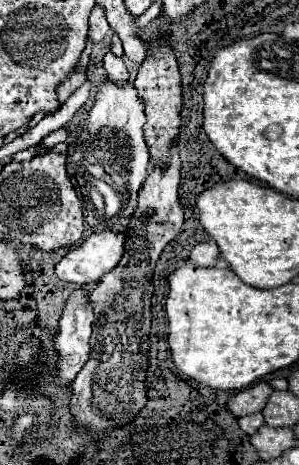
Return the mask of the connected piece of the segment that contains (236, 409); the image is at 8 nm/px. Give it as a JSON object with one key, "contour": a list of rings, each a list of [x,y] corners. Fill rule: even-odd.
{"contour":[[[267,382],[251,384],[251,386],[239,390],[235,396],[229,398],[227,410],[233,416],[247,416],[247,414],[253,414],[253,412],[261,412],[271,392],[273,392],[273,388]]]}

